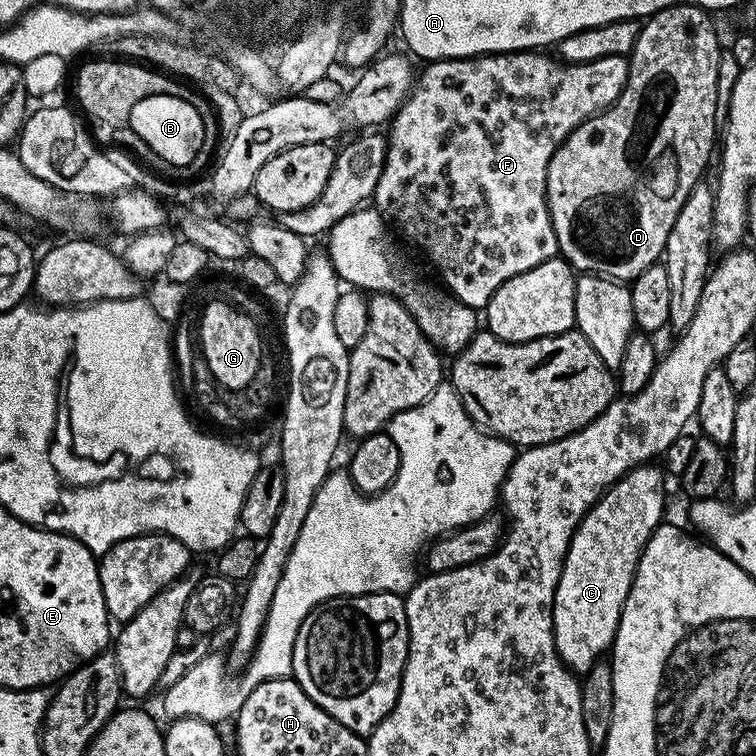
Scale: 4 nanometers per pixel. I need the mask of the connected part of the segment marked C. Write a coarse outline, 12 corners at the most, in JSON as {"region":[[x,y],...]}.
{"region":[[637,466],[582,518],[552,621],[588,673],[615,642],[666,476]]}

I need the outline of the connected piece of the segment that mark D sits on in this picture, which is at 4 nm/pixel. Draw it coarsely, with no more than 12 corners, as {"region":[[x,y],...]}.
{"region":[[705,9],[641,25],[628,81],[546,170],[559,255],[631,282],[718,144]]}

